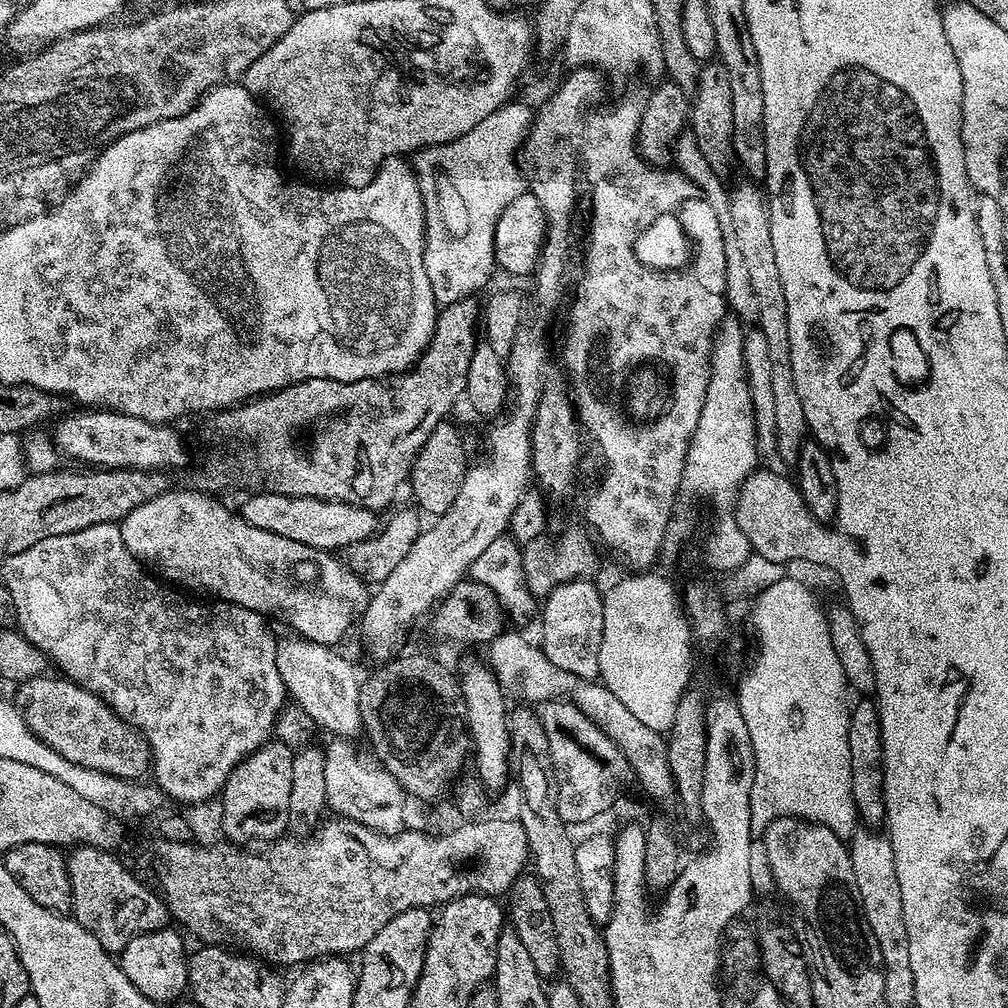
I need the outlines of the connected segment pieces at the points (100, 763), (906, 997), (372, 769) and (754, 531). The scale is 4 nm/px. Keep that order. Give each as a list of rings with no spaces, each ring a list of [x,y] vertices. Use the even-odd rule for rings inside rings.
[[[35,676],[15,685],[14,705],[26,726],[37,739],[69,762],[114,778],[139,781],[139,776],[149,771],[152,762],[152,753],[148,751],[144,736],[125,722],[105,700],[99,700],[81,684],[56,676]]]
[[[857,830],[850,837],[852,869],[860,895],[860,912],[870,926],[870,934],[878,942],[884,963],[884,997],[889,1006],[911,1005],[916,998],[914,970],[910,970],[910,942],[906,934],[906,918],[902,914],[902,890],[894,866],[894,850],[887,835],[880,830]]]
[[[332,738],[324,748],[324,773],[326,774],[326,804],[337,817],[353,820],[372,831],[396,836],[406,828],[404,800],[406,793],[399,782],[385,768],[375,763],[367,764],[356,753],[355,743],[347,739]]]
[[[753,470],[740,485],[738,494],[736,520],[742,533],[749,539],[753,553],[764,558],[776,559],[787,565],[794,558],[802,555],[800,538],[796,532],[796,516],[805,511],[804,500],[800,490],[791,479],[779,476],[776,472],[760,472]],[[774,528],[774,529],[772,529]],[[778,544],[778,553],[774,548]]]

